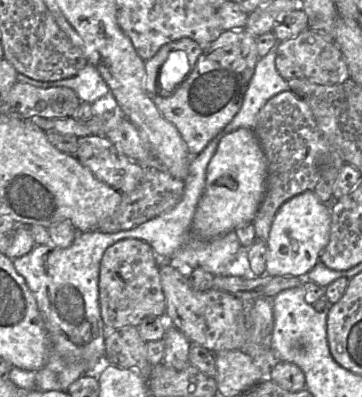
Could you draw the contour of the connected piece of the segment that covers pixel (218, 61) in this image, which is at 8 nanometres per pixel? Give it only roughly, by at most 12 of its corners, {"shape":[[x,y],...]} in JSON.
{"shape":[[223,31],[170,96],[151,97],[191,157],[239,111],[256,38]]}

